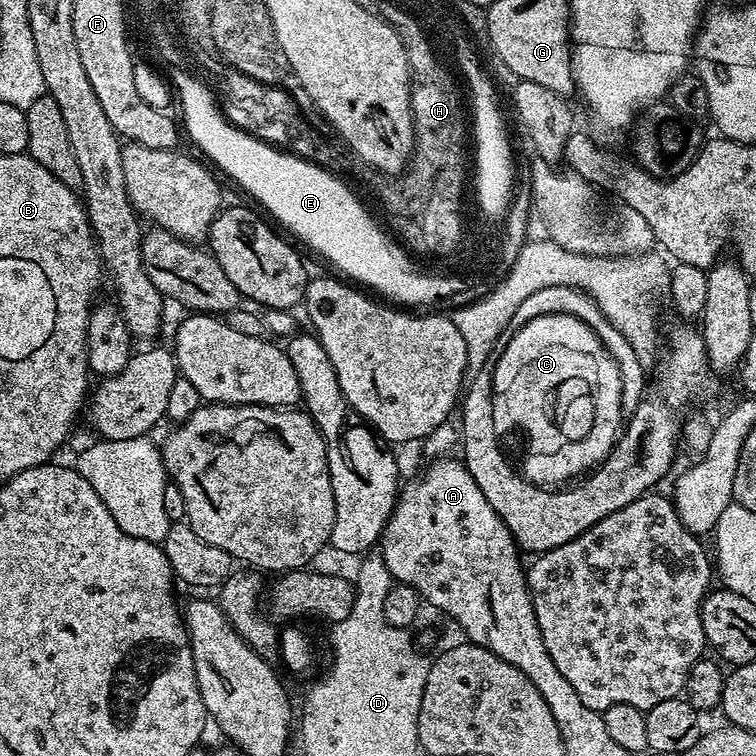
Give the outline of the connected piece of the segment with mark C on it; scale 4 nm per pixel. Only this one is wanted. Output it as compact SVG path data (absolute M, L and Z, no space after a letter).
M571 311L566 314L546 314L526 322L526 326L522 326L518 334L510 338L510 346L502 350L502 358L494 361L491 373L497 429L507 434L511 428L520 427L528 439L524 461L518 464L524 479L541 488L555 489L595 469L608 457L622 431L622 421L626 416L622 408L622 379L606 346L579 315Z

